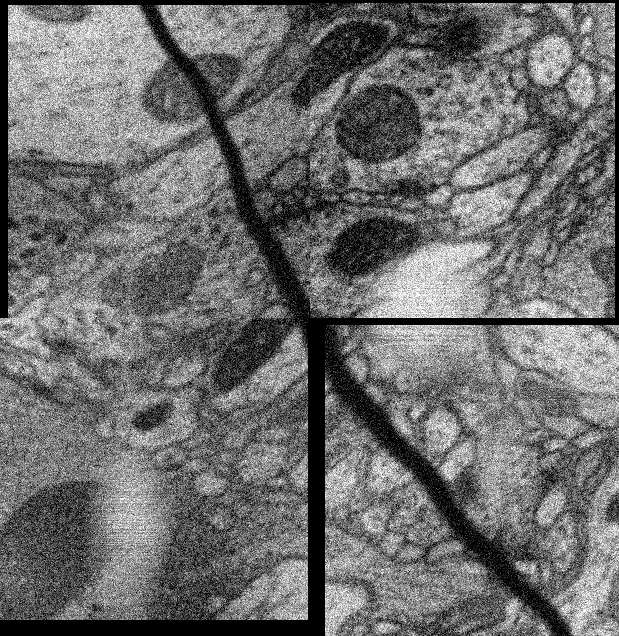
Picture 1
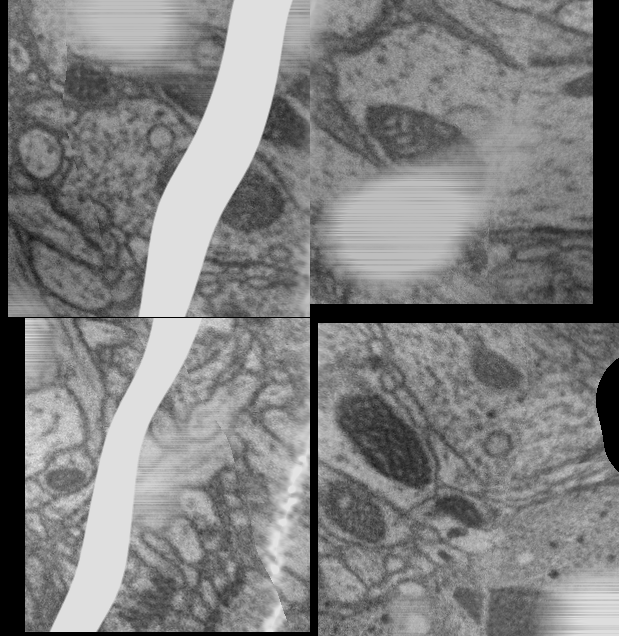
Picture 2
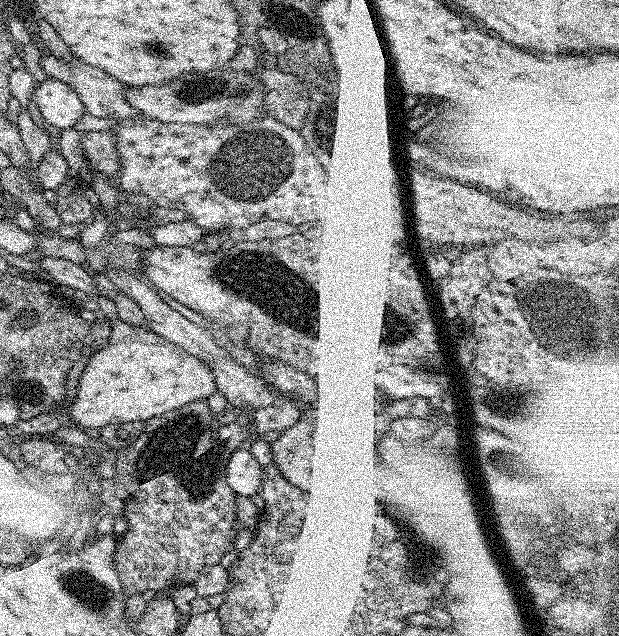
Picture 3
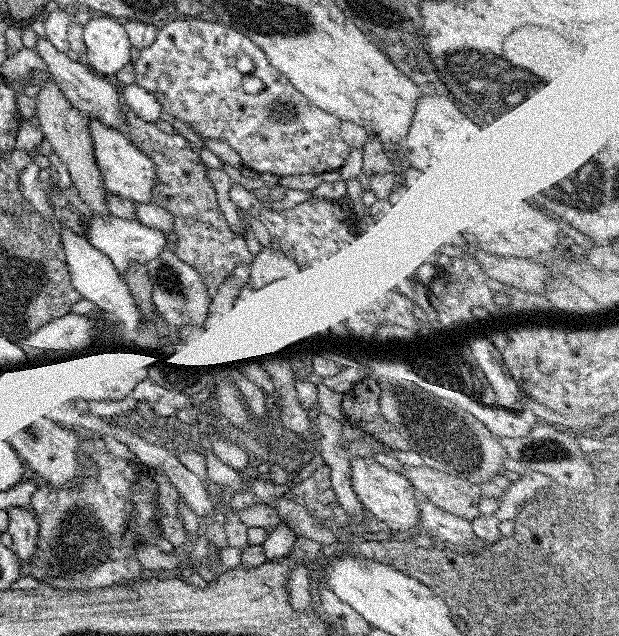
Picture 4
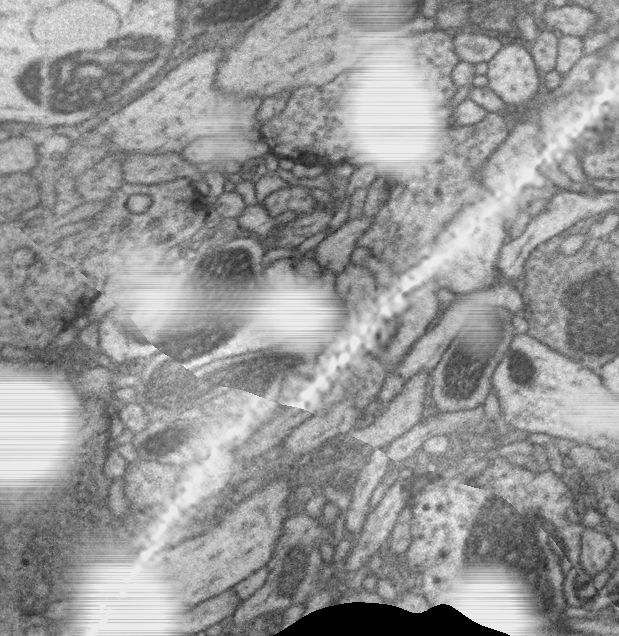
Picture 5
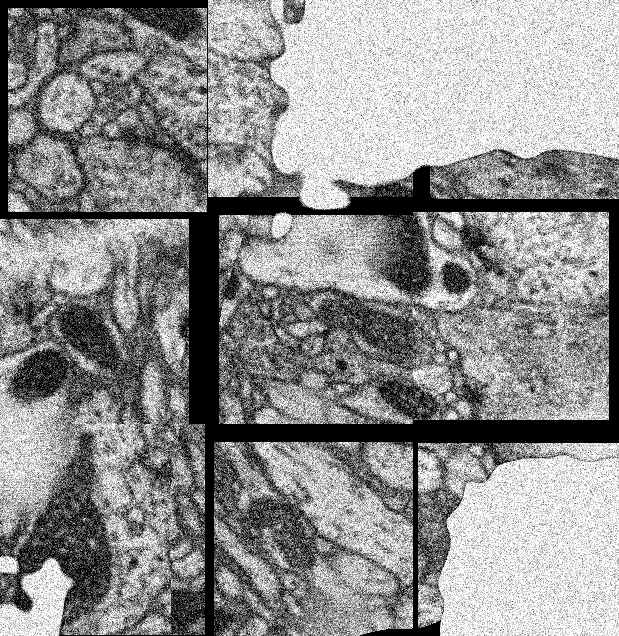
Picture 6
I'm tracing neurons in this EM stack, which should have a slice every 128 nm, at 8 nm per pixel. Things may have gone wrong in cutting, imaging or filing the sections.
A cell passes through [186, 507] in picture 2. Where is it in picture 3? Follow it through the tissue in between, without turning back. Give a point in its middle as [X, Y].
[244, 472]

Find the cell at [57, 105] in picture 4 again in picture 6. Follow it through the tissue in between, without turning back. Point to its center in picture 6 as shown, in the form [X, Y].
[13, 128]

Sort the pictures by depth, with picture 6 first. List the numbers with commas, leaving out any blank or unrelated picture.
6, 5, 4, 2, 1, 3

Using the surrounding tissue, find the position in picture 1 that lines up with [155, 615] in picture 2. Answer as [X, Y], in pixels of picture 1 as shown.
[483, 524]

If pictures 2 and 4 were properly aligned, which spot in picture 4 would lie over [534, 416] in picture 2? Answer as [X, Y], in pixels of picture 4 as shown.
[593, 345]

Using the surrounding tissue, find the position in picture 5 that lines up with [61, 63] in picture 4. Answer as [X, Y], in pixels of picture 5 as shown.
[557, 90]

